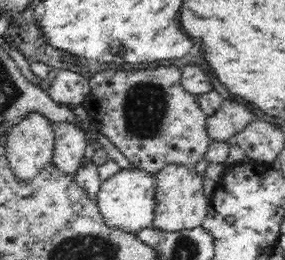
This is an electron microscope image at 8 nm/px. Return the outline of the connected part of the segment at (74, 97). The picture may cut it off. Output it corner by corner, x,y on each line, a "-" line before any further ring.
63,69
53,79
52,86
45,90
57,103
81,105
90,92
88,78
77,72

